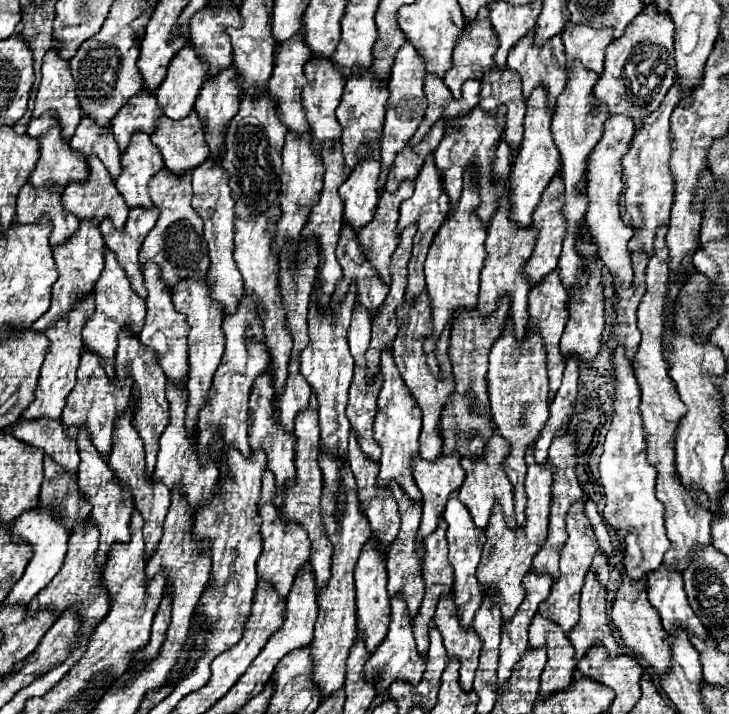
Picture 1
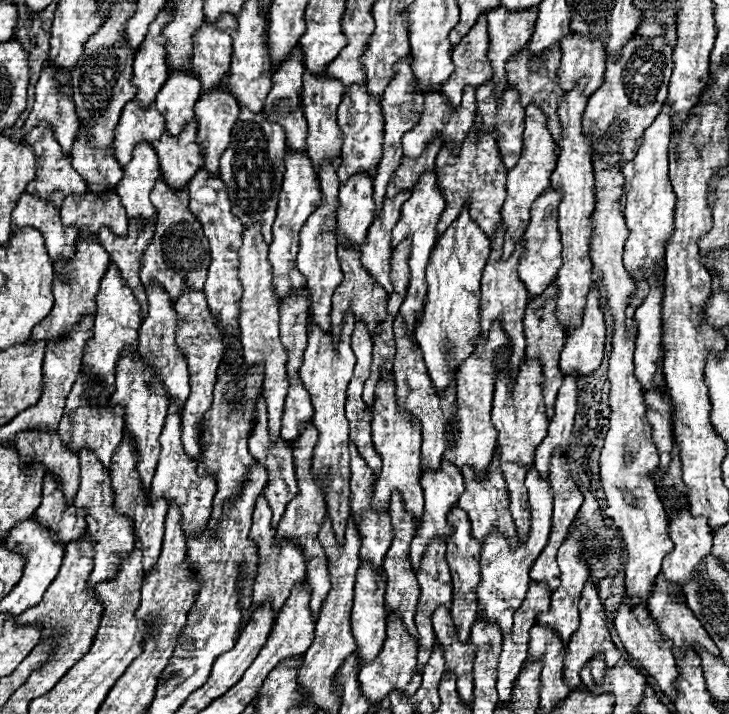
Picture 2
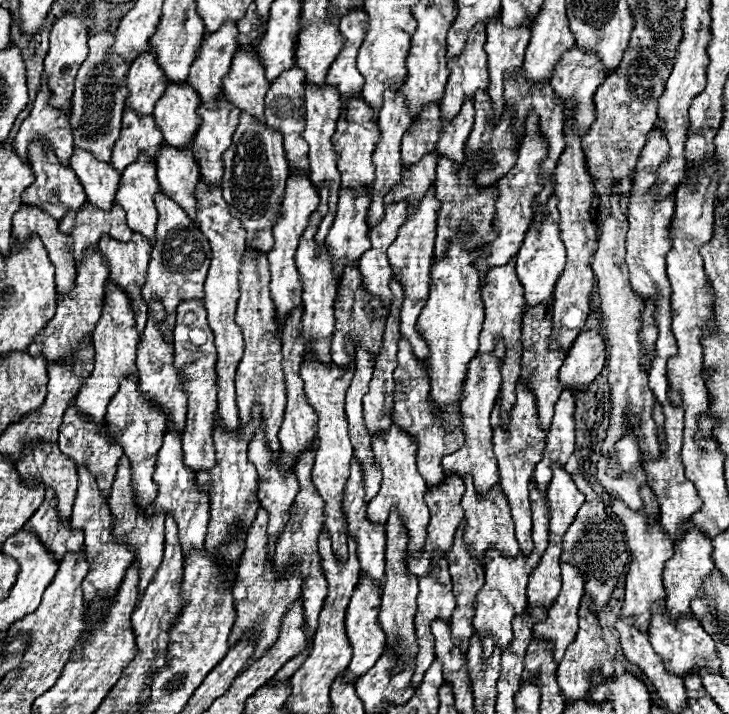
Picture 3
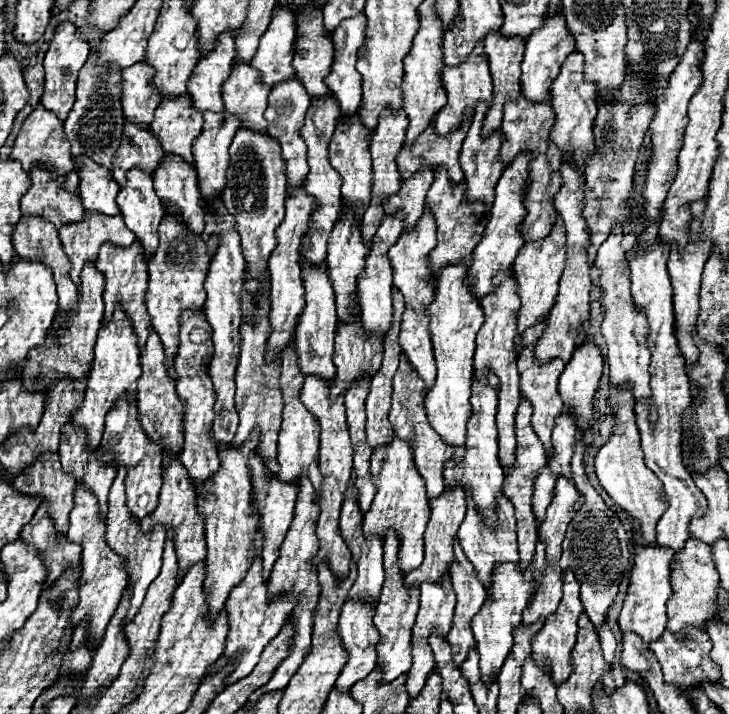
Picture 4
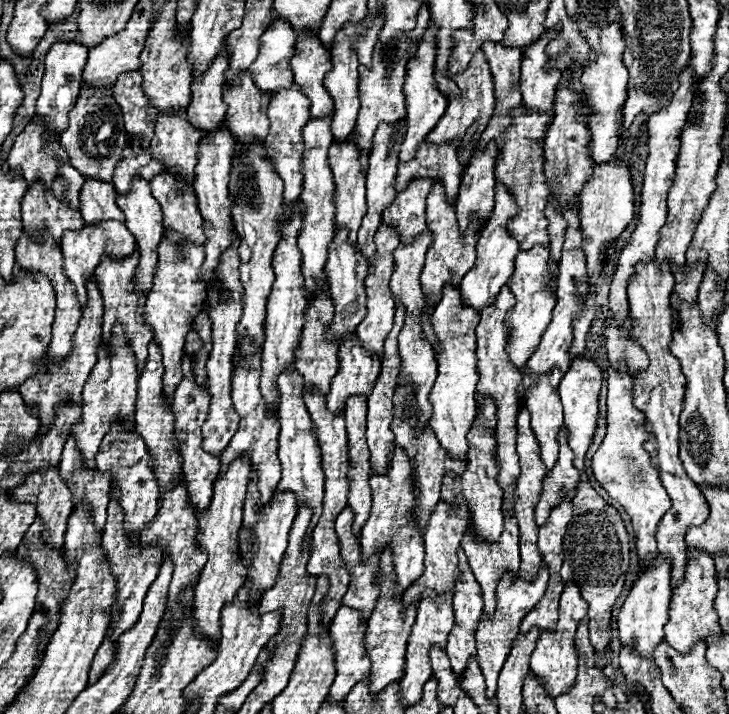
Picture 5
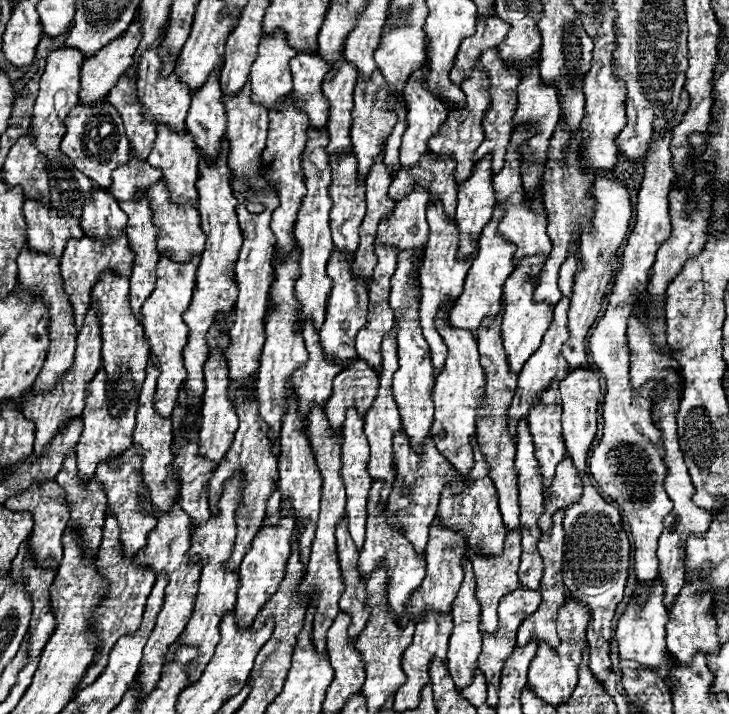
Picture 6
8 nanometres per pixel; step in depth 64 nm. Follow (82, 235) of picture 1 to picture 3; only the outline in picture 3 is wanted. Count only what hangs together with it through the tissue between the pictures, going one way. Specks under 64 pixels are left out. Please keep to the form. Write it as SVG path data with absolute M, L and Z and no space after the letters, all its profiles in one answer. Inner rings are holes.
M88 248L80 260L80 264L76 266L76 280L74 280L74 288L70 294L60 296L58 294L58 306L56 306L56 314L50 318L50 322L36 334L34 342L28 346L28 352L34 356L38 352L42 352L42 356L46 356L46 360L68 360L76 354L78 350L78 340L84 334L92 334L94 332L94 322L100 318L102 312L102 296L104 296L104 282L108 278L110 270L108 264L104 260L104 256L100 254L98 248Z

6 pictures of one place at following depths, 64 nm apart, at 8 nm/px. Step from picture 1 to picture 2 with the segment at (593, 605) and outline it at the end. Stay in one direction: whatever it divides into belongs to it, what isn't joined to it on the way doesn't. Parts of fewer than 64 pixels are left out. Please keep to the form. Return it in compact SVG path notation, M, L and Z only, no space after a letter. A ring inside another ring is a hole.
M586 580L584 584L584 590L582 590L582 598L580 598L580 626L578 630L572 634L570 642L568 642L568 654L566 654L566 664L564 664L564 680L566 684L570 686L570 690L578 690L582 688L582 680L580 680L580 670L582 666L594 658L596 654L614 654L616 652L616 646L610 638L610 630L608 630L608 624L606 624L606 614L604 614L604 604L602 604L602 598L596 590L596 586L592 584L592 580Z

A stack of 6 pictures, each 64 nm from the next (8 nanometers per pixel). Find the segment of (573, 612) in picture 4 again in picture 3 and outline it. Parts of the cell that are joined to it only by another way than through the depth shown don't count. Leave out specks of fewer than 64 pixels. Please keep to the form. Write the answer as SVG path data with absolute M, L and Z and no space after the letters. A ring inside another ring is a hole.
M562 564L562 590L548 610L548 618L538 622L534 634L552 640L556 662L562 660L568 644L578 632L578 606L584 594L584 578L574 564Z

